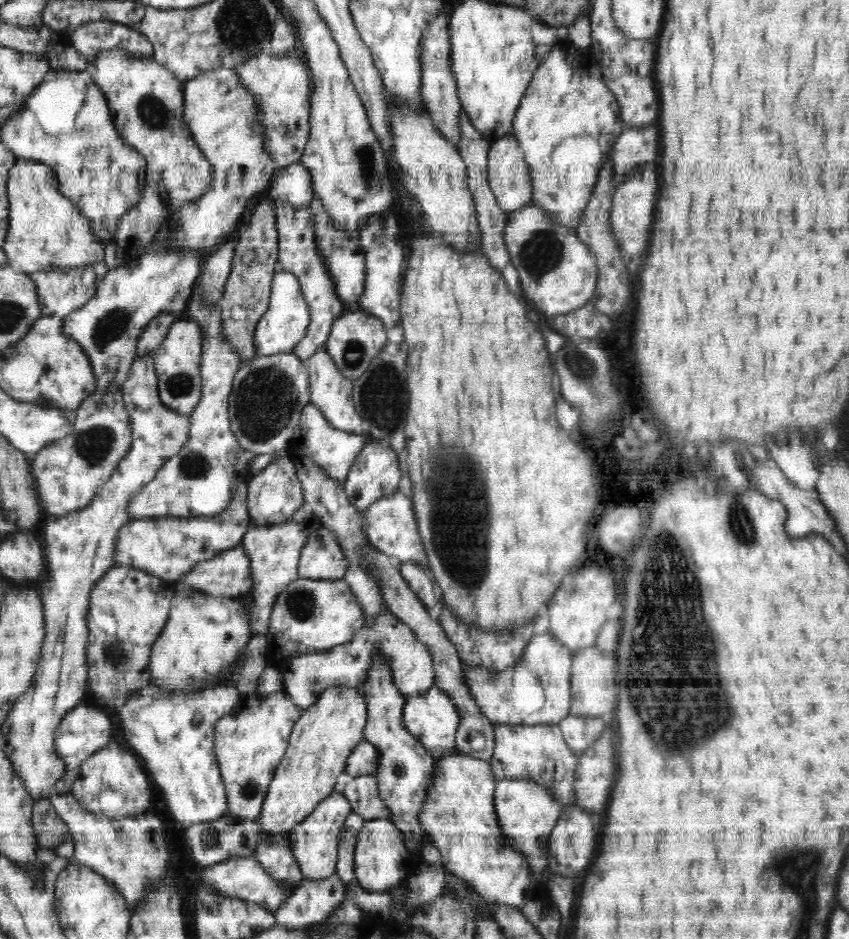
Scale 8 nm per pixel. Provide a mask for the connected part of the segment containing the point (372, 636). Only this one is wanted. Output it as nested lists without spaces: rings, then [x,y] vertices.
[[[387,609],[384,610],[384,612],[380,612],[370,624],[364,625],[360,630],[354,633],[350,642],[346,642],[346,644],[340,646],[333,646],[332,649],[322,652],[297,655],[284,661],[282,664],[284,669],[284,692],[291,697],[296,705],[307,709],[318,700],[318,697],[328,687],[346,686],[350,688],[361,688],[374,655],[382,655],[382,657],[388,661],[390,671],[392,671],[392,682],[406,698],[416,698],[416,696],[426,692],[426,690],[432,688],[435,684],[433,660],[431,659],[428,647],[416,638],[413,630],[404,621],[400,620]]]

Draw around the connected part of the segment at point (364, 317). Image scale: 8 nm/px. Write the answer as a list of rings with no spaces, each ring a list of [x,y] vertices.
[[[364,310],[350,311],[336,318],[330,330],[326,351],[336,363],[344,377],[354,382],[363,376],[374,360],[386,346],[387,328],[380,319],[366,313]]]

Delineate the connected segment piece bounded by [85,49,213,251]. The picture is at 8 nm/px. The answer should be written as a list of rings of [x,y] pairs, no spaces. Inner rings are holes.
[[[122,49],[100,51],[92,62],[87,63],[85,71],[90,73],[92,81],[100,87],[109,102],[110,113],[118,133],[146,159],[146,182],[142,198],[119,219],[114,242],[122,251],[134,247],[148,247],[152,245],[152,239],[158,234],[158,230],[162,225],[166,225],[177,210],[210,190],[213,179],[212,165],[197,147],[183,117],[184,81],[178,80],[173,72],[152,58],[134,58]]]

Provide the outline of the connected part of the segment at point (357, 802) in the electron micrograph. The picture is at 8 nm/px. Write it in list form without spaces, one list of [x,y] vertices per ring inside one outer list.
[[[374,775],[354,777],[344,788],[343,795],[350,801],[353,812],[361,815],[365,820],[390,819],[390,811],[379,795]]]

